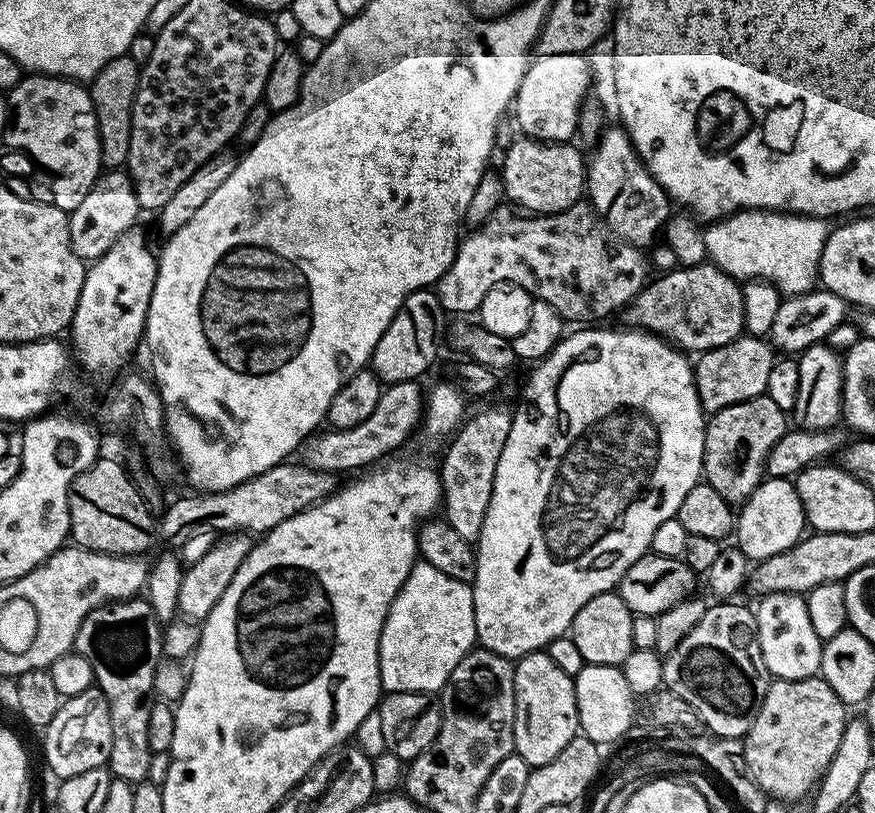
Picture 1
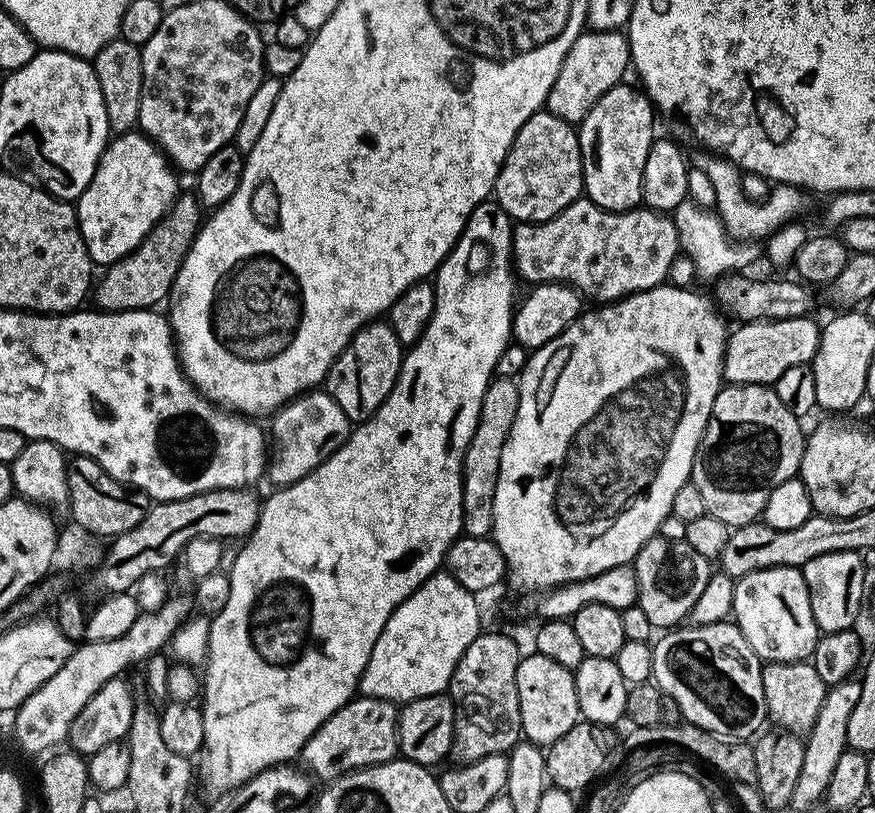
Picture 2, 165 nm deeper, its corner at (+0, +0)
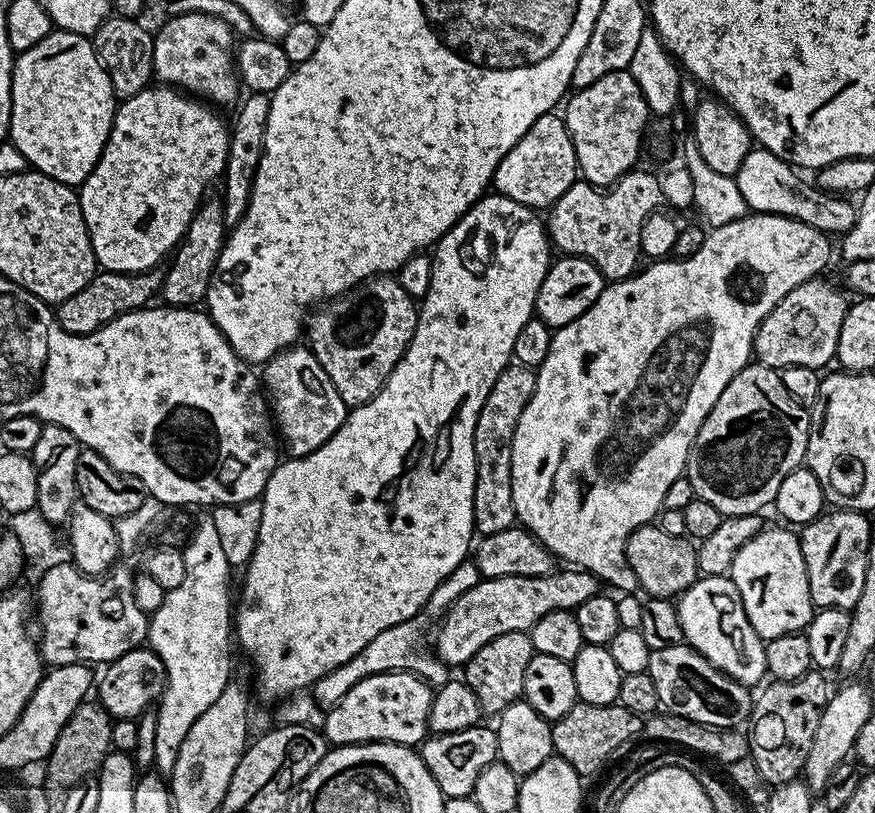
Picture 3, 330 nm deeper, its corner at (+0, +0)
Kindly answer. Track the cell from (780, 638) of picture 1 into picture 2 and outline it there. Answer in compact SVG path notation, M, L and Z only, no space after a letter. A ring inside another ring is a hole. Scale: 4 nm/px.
M763 568L739 577L734 590L732 616L754 654L770 664L808 660L822 635L814 622L814 610L810 610L806 578L799 568Z

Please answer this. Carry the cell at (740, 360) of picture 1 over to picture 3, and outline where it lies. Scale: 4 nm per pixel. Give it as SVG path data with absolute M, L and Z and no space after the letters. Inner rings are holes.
M813 278L802 282L758 326L754 342L750 346L755 359L767 368L781 369L790 366L806 366L824 370L835 361L838 334L842 334L842 322L848 313L849 297L839 292L825 278Z

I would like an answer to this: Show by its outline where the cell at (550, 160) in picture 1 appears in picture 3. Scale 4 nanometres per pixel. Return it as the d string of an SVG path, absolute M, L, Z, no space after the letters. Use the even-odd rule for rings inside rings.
M549 110L516 138L516 145L498 162L492 173L492 184L501 196L533 210L551 209L578 179L574 142L564 125L563 115Z

